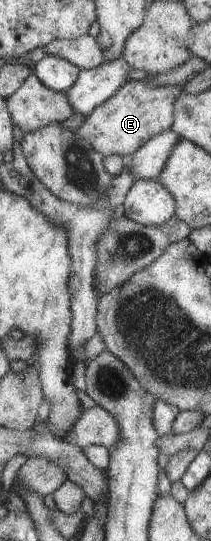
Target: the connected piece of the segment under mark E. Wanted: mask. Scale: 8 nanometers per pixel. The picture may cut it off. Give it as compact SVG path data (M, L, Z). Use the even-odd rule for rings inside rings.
M130 80L112 97L94 108L84 123L74 131L88 140L104 157L110 154L131 156L155 135L169 130L175 122L175 102L185 93L183 86L153 86L144 80Z

